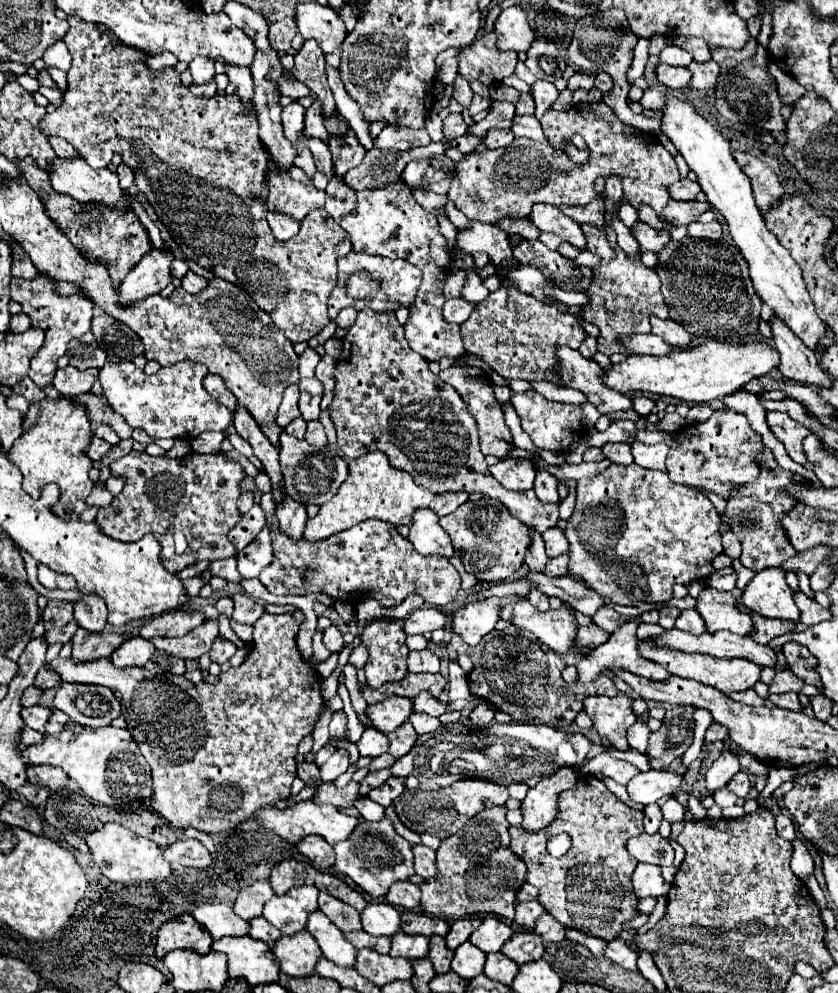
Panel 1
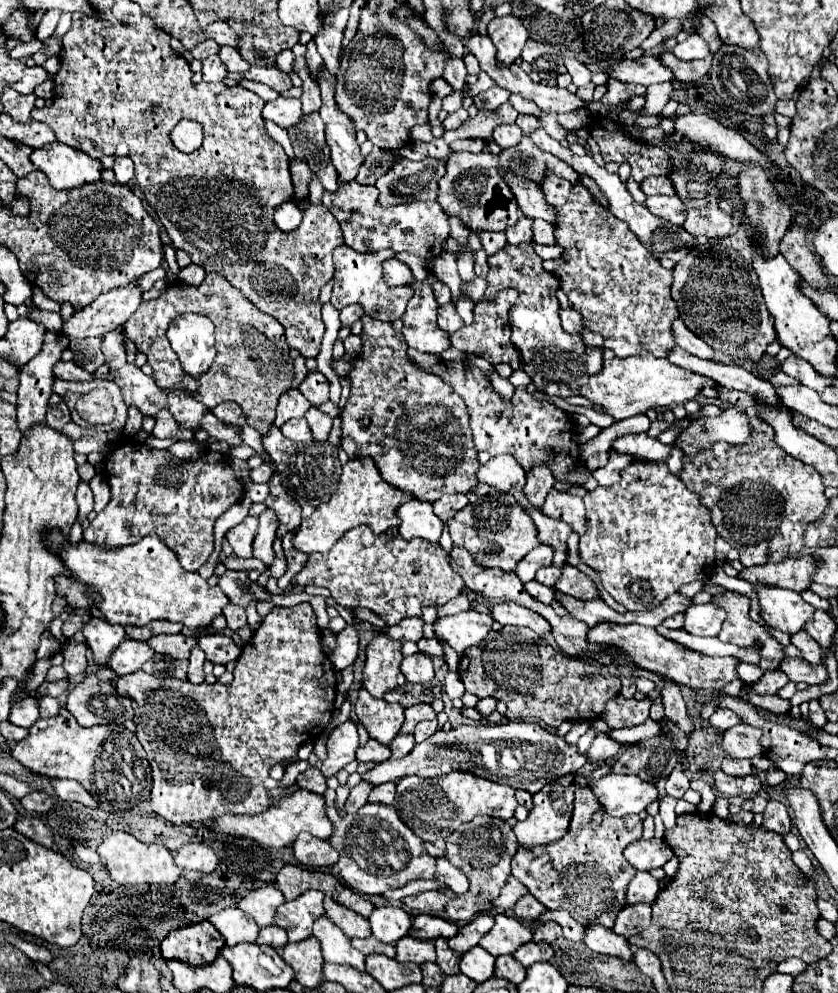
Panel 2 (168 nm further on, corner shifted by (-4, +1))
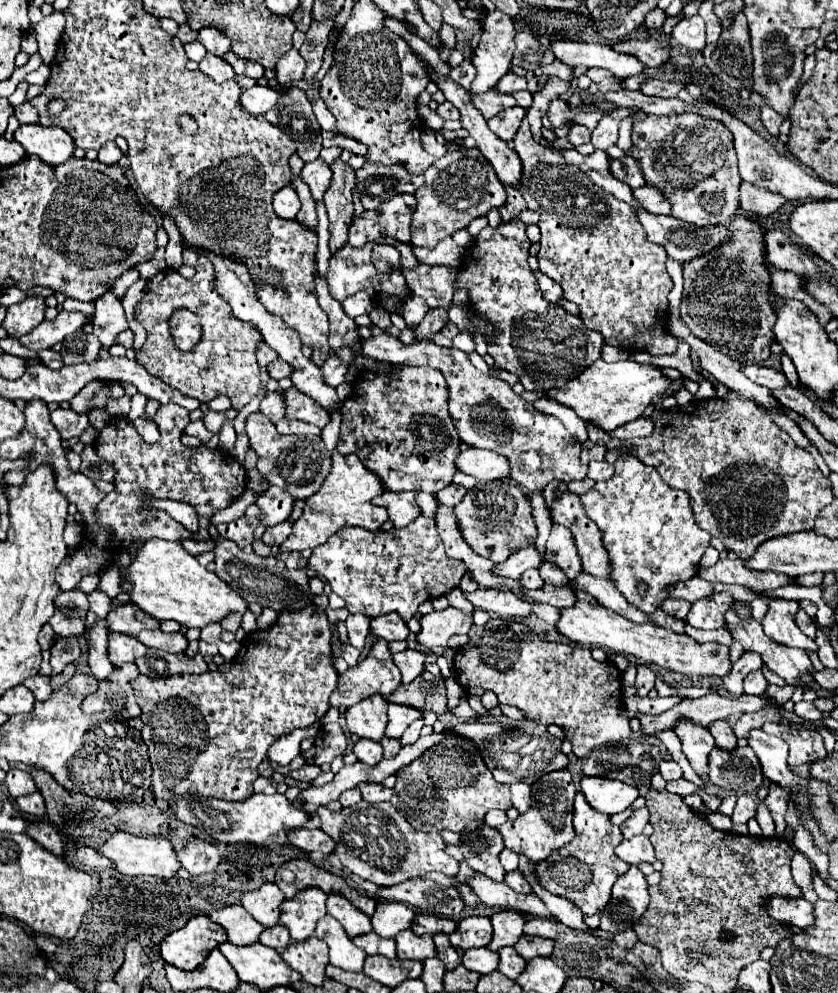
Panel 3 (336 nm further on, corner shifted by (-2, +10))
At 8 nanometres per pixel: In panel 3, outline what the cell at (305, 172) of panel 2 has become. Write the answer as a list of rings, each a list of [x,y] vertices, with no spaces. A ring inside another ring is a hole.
[[[300,177],[294,179],[294,185],[292,185],[300,197],[300,203],[302,203],[302,209],[298,211],[296,215],[296,221],[300,225],[304,225],[306,229],[310,231],[316,231],[318,227],[318,217],[316,217],[316,203],[312,199],[312,195],[308,195],[308,189],[304,187],[304,183],[300,183]]]

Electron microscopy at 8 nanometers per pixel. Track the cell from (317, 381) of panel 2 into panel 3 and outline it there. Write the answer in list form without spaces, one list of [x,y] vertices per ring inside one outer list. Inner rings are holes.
[[[332,355],[332,357],[324,363],[324,367],[322,367],[322,371],[324,371],[324,381],[326,381],[330,387],[338,387],[340,383],[344,383],[346,373],[348,373],[348,367],[350,367],[350,365],[348,365],[344,359]]]

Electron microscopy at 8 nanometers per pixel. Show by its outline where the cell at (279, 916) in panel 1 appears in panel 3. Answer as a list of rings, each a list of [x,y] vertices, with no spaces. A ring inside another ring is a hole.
[[[316,887],[308,891],[300,891],[296,899],[286,899],[280,905],[280,923],[290,931],[292,941],[300,943],[312,937],[316,923],[326,915],[326,893],[316,891]]]

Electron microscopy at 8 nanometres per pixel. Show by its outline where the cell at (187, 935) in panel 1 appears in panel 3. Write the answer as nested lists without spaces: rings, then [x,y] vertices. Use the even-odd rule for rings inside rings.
[[[204,915],[192,917],[182,929],[162,941],[162,957],[178,969],[194,971],[208,953],[224,941],[224,929],[218,923],[212,923],[212,919]]]

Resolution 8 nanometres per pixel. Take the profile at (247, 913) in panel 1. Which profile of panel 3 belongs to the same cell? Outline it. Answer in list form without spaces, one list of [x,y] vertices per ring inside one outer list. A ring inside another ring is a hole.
[[[264,883],[260,889],[244,893],[242,905],[246,911],[256,917],[264,927],[274,927],[280,923],[280,903],[284,901],[284,893],[276,883]]]

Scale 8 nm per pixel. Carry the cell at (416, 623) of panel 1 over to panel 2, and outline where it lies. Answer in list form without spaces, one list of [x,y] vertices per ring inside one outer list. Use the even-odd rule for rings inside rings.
[[[406,618],[400,624],[390,626],[386,630],[386,634],[392,640],[398,640],[398,642],[406,642],[406,640],[418,642],[422,638],[422,626],[424,626],[424,620],[422,618]]]

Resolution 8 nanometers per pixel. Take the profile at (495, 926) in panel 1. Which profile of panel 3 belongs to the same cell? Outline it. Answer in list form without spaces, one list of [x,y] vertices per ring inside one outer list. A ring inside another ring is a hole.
[[[496,911],[492,915],[492,925],[494,925],[494,937],[488,949],[498,951],[506,945],[514,945],[522,937],[522,927],[524,927],[524,917],[516,911]]]

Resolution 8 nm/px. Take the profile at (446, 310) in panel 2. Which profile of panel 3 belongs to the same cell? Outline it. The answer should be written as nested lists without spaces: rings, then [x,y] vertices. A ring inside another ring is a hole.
[[[430,309],[426,313],[426,317],[422,319],[422,323],[416,327],[414,337],[416,341],[424,341],[430,339],[434,333],[438,333],[444,325],[448,323],[448,313],[444,309]]]

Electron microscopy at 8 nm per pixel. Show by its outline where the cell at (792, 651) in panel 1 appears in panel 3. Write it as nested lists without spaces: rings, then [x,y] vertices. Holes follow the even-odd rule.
[[[798,609],[798,611],[796,611],[794,621],[796,621],[796,625],[800,627],[800,631],[802,631],[804,635],[808,635],[810,639],[814,639],[814,637],[816,637],[816,623],[806,615],[806,611],[804,611],[804,609]]]

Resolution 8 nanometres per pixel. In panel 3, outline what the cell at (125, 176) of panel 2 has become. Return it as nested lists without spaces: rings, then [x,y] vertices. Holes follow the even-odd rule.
[[[108,141],[104,143],[100,149],[98,149],[98,161],[102,163],[108,163],[108,165],[114,165],[118,163],[122,157],[122,151],[118,149],[118,145],[114,141]]]

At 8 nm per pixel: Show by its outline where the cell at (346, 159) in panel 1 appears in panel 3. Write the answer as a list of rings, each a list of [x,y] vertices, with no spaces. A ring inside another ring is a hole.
[[[316,159],[316,161],[308,163],[308,165],[304,165],[304,169],[302,169],[302,181],[310,187],[312,199],[316,203],[322,201],[328,185],[330,185],[330,179],[332,179],[330,167],[322,159]]]

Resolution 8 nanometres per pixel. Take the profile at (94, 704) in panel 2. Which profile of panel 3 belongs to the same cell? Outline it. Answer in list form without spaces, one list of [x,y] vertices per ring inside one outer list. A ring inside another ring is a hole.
[[[126,663],[122,669],[114,669],[106,681],[98,683],[98,689],[88,695],[82,703],[84,713],[100,713],[100,711],[116,711],[122,713],[124,719],[140,717],[142,709],[136,703],[130,681],[138,677],[138,667],[134,663]]]

